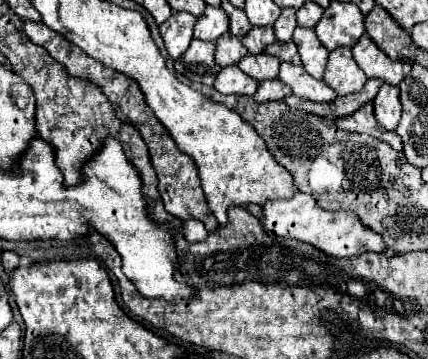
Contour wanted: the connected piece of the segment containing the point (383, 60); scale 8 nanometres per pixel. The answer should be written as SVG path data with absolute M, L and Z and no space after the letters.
M369 36L359 38L359 42L351 50L357 66L365 72L367 78L379 78L385 84L397 86L411 72L409 62L391 60L383 50L373 44Z

